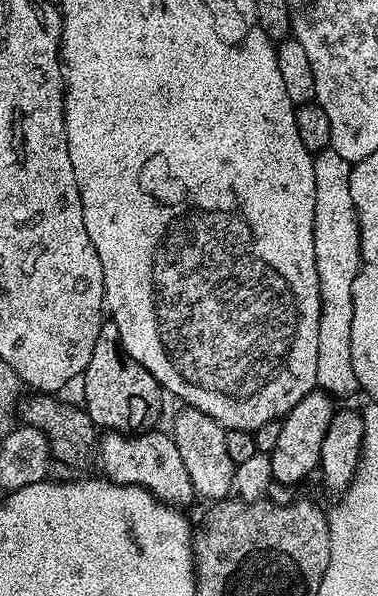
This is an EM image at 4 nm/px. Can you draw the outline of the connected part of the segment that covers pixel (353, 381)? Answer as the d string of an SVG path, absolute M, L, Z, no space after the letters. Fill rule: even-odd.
M329 146L314 153L315 229L313 254L319 279L319 325L317 326L317 385L332 398L360 391L351 361L353 330L353 278L359 273L359 215L349 194L352 165Z

